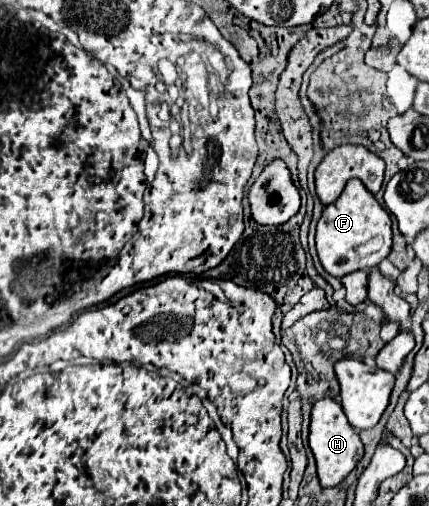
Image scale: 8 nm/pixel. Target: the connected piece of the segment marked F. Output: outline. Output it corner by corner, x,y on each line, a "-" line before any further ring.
349,180
341,196
323,208
323,216
317,222
315,242
319,260
331,276
343,278
357,270
369,270
391,252
391,218
361,180

